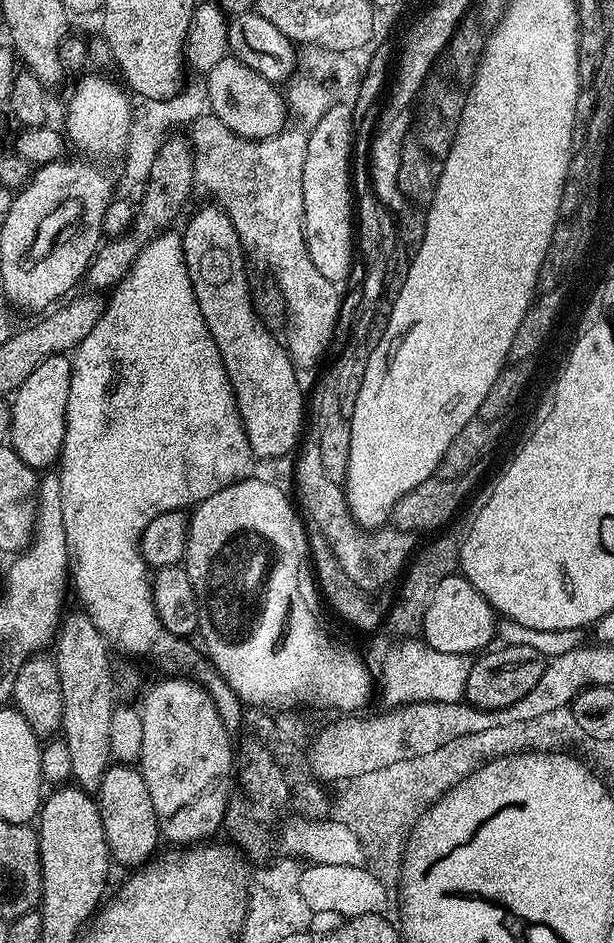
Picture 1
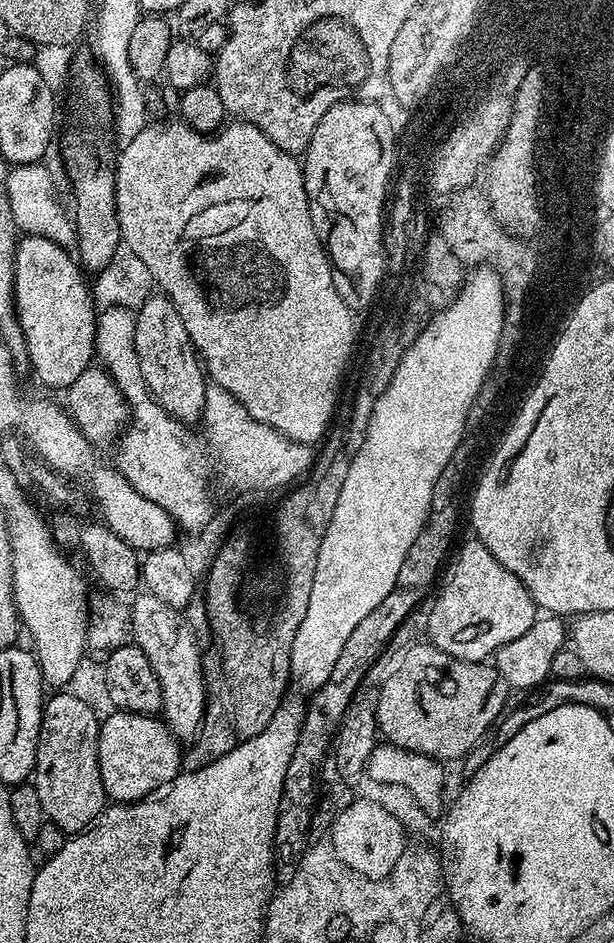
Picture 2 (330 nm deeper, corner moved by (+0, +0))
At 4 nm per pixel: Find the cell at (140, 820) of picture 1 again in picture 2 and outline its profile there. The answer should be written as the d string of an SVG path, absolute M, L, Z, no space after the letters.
M119 710L109 713L108 717L105 715L101 719L98 738L98 770L102 774L104 794L109 801L134 804L159 793L180 775L182 744L172 735L163 719L156 716Z

